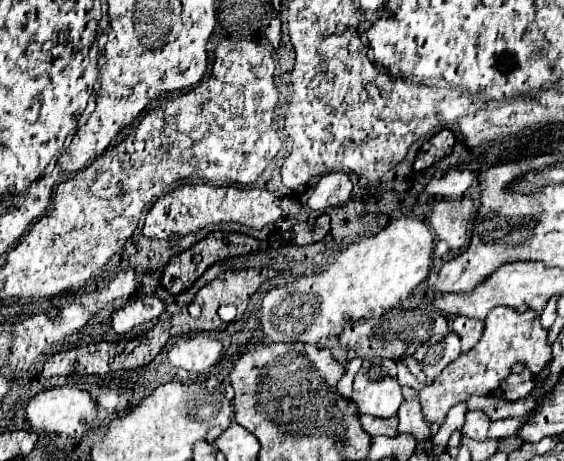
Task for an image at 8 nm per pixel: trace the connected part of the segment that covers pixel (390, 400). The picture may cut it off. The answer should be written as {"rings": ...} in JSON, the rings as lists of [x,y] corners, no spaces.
{"rings":[[[388,358],[364,360],[354,378],[352,402],[360,414],[388,418],[402,404],[402,388],[396,380],[396,362]]]}

